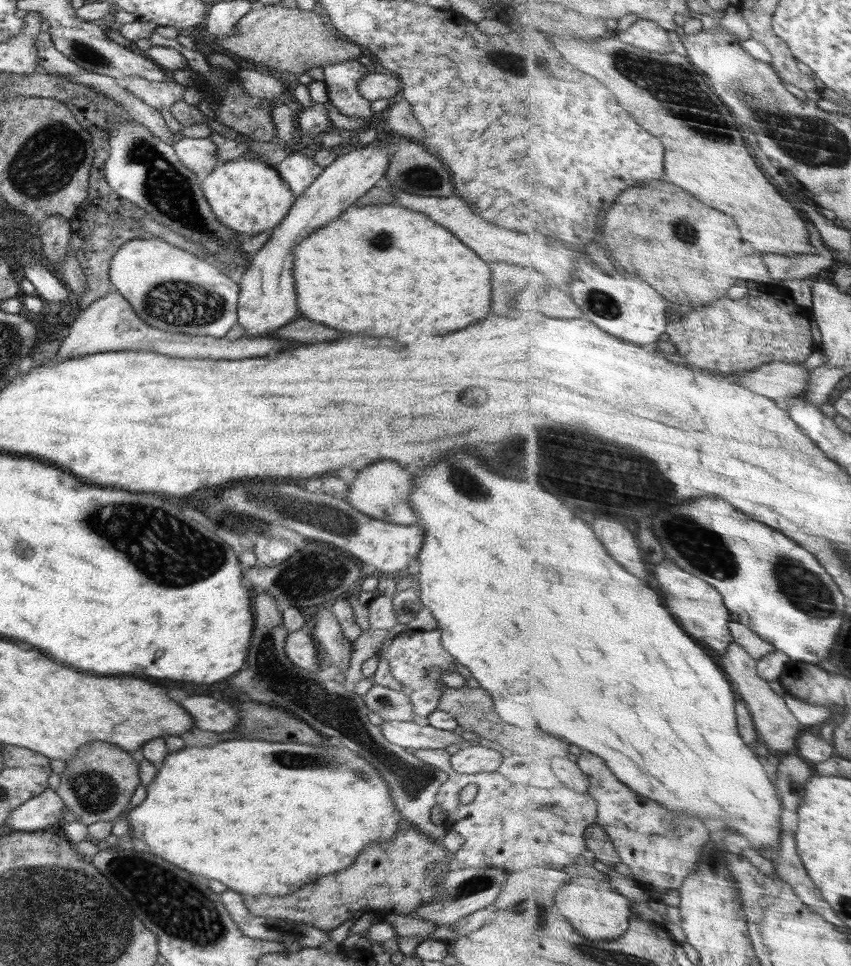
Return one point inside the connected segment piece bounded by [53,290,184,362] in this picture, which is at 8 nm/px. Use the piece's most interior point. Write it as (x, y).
(109, 324)

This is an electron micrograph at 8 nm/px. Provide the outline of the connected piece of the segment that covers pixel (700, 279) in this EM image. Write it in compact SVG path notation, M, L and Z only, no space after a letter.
M644 183L624 192L615 204L605 216L604 242L625 270L647 280L672 302L710 305L740 280L772 281L764 253L740 232L735 216L714 210L674 183Z

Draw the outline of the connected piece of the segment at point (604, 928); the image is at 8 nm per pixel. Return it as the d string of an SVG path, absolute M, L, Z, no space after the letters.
M578 877L562 887L557 894L556 904L575 926L575 929L590 940L612 942L626 934L634 919L631 899L618 892L613 884L606 884L592 878Z

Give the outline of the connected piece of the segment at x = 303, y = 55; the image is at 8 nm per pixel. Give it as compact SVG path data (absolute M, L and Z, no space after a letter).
M266 4L258 10L250 9L238 21L236 31L235 35L218 39L218 46L254 63L257 69L266 73L290 72L298 76L317 66L358 59L363 52L357 44L332 34L322 16L314 10L304 11L298 6L286 8L281 4Z

